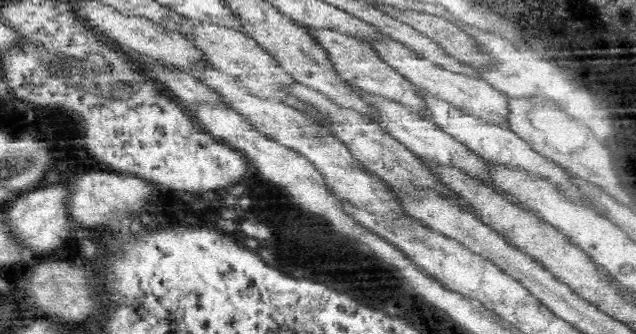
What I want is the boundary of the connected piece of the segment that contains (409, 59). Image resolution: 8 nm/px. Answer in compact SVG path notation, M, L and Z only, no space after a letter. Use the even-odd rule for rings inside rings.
M388 39L386 42L370 42L370 44L376 48L376 52L382 56L382 59L386 60L388 64L392 64L392 67L396 68L401 75L414 83L417 88L423 89L428 95L459 109L464 115L484 119L502 129L512 129L509 95L497 90L486 80L474 79L447 71L427 59L422 59L409 47L392 39Z

